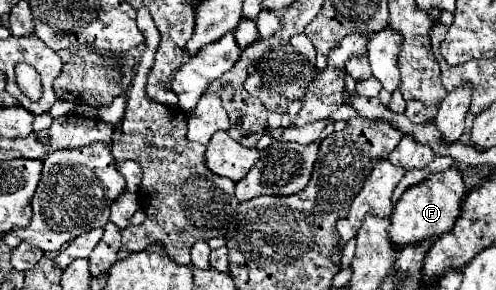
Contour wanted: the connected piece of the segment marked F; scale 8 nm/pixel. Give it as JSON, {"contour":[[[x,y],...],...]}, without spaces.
{"contour":[[[451,167],[443,173],[435,173],[429,179],[425,179],[419,185],[409,187],[401,199],[395,203],[393,213],[391,213],[391,225],[389,225],[389,241],[395,247],[405,247],[405,245],[417,245],[427,239],[437,239],[443,233],[449,233],[453,229],[453,223],[457,221],[457,215],[461,211],[461,203],[465,197],[465,185],[463,185],[463,175]]]}

